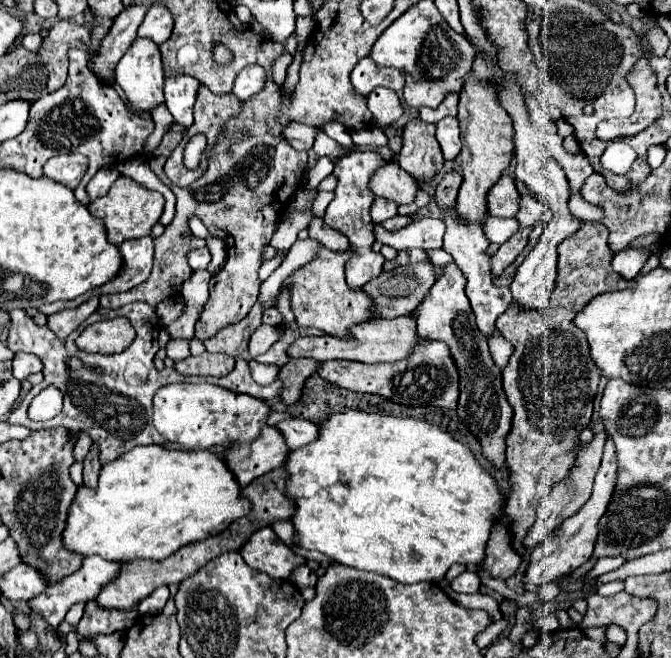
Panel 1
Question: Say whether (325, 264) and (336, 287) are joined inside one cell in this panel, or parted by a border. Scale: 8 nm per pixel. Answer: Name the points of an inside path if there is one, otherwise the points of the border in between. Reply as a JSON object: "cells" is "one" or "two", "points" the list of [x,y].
{"cells":"one","points":[[333,276]]}

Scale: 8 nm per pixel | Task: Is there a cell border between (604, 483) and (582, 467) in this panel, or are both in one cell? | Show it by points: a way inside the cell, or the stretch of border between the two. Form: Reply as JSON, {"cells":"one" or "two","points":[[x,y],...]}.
{"cells":"two","points":[[546,539],[551,536],[553,530],[556,530],[563,520],[575,514],[591,497],[594,479],[601,465],[605,442],[608,437]]}

